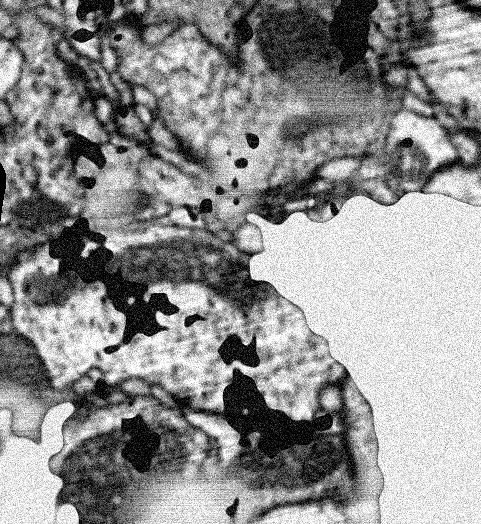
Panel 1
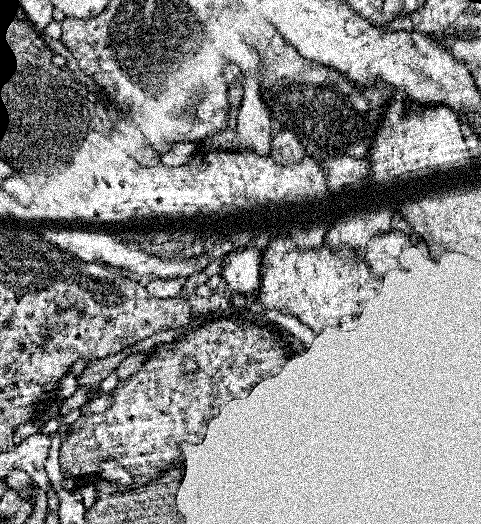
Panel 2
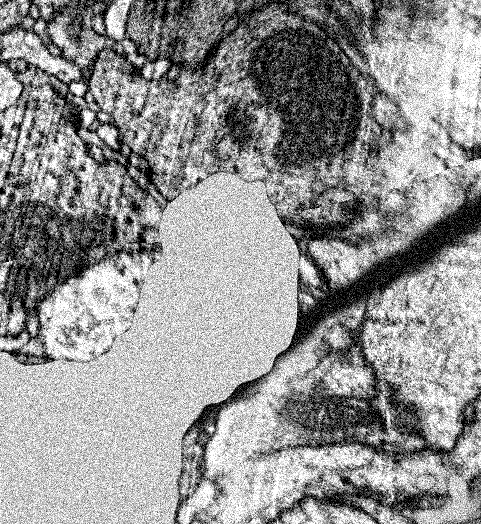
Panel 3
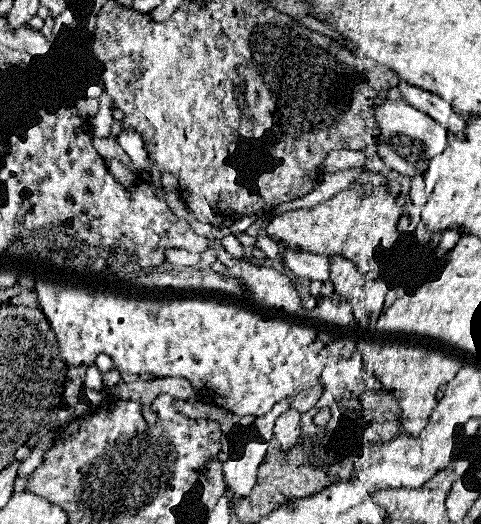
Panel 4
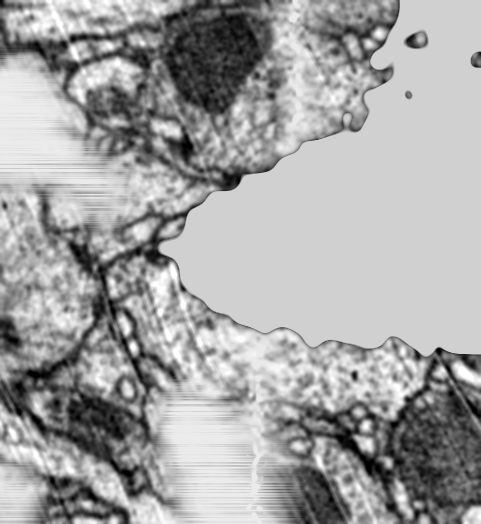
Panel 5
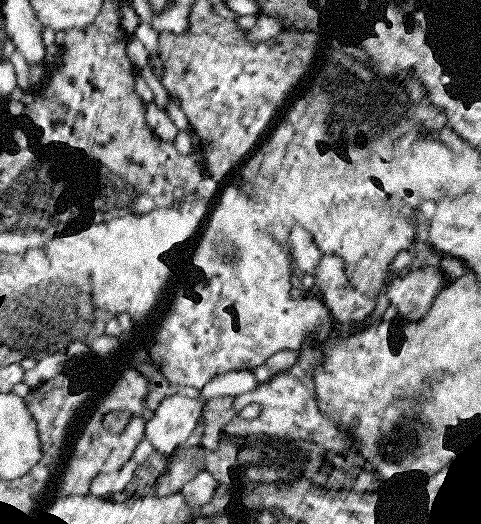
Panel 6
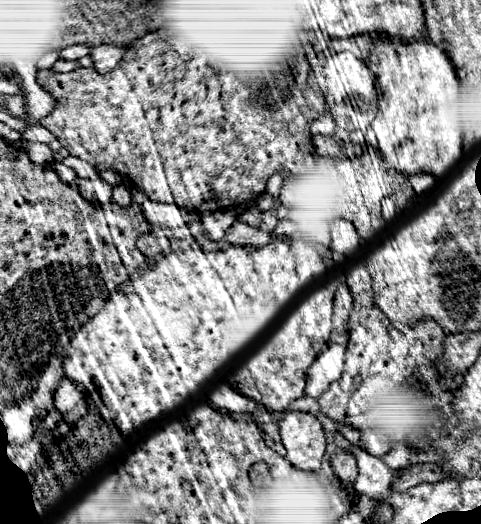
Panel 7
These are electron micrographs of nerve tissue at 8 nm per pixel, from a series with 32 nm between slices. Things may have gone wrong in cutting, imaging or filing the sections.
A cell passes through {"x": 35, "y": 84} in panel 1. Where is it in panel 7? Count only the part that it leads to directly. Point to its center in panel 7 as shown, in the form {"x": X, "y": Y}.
{"x": 53, "y": 258}

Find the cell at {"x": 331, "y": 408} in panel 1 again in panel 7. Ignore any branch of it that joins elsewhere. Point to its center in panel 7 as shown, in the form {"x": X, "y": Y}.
{"x": 342, "y": 309}

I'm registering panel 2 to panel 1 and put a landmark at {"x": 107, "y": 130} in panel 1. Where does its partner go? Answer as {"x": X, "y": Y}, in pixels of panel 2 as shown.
{"x": 76, "y": 364}

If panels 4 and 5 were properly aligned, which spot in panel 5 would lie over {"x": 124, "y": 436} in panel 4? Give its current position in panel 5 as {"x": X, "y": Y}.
{"x": 323, "y": 468}

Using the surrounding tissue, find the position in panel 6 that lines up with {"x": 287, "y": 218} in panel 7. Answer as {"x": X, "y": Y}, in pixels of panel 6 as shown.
{"x": 290, "y": 225}

